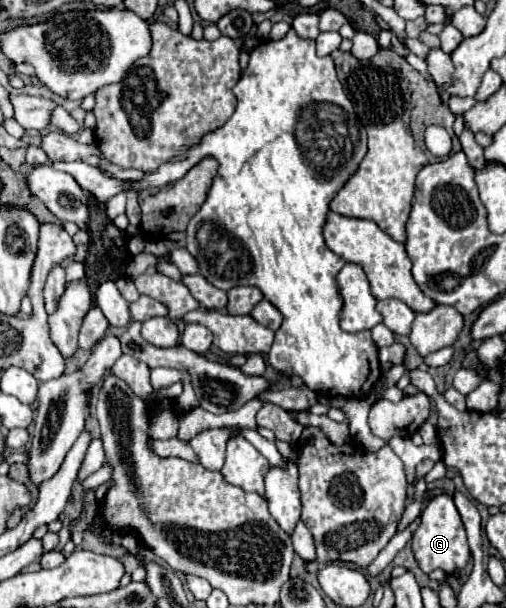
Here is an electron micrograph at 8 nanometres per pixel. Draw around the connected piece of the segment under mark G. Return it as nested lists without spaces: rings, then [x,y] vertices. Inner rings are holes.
[[[446,494],[434,496],[428,506],[422,512],[422,524],[412,536],[412,552],[418,562],[418,566],[430,574],[432,570],[440,568],[448,576],[452,576],[456,570],[462,570],[470,562],[470,548],[466,540],[466,530],[462,528],[462,518],[458,516],[458,510],[454,508],[454,500]]]

